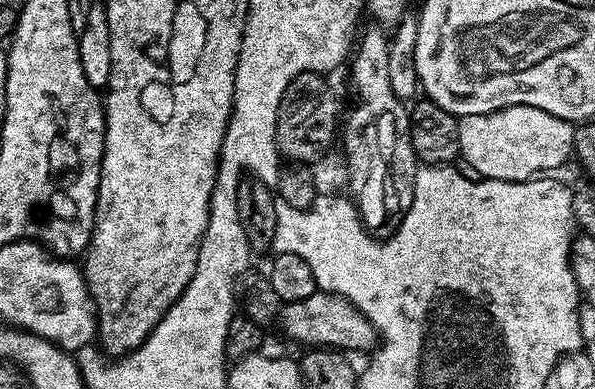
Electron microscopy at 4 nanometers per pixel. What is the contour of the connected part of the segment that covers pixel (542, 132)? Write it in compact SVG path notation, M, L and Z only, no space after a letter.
M512 106L490 114L467 114L459 121L460 157L463 162L465 158L474 175L482 178L527 182L546 172L557 172L565 161L570 161L574 129L574 123L530 106Z

